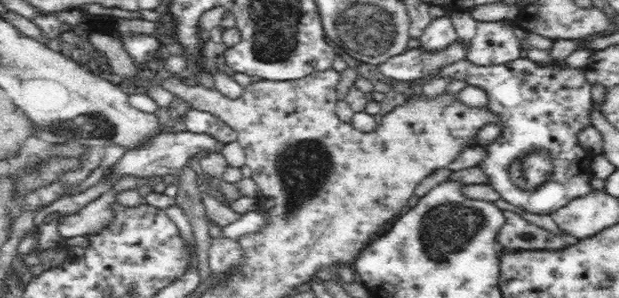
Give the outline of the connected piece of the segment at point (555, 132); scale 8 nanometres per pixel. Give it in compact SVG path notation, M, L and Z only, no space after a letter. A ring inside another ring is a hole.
M467 59L455 62L436 73L430 73L426 77L403 82L409 86L424 87L432 79L450 79L462 81L468 86L474 86L484 90L488 96L488 109L498 112L500 119L500 133L494 141L481 145L487 152L486 158L476 165L486 174L486 184L499 193L500 199L507 201L514 207L522 207L522 210L536 215L551 215L561 207L568 205L573 199L584 197L594 191L590 183L590 173L582 175L580 167L582 161L588 159L590 149L583 148L578 143L578 133L592 126L589 116L589 107L592 106L591 86L586 82L584 73L580 69L570 69L562 65L548 65L538 67L536 63L528 59L516 59L503 65L478 66ZM546 147L550 155L554 157L554 175L548 179L548 161L540 161L540 157L528 157L520 169L516 169L516 177L524 181L524 185L540 185L540 181L546 181L536 191L522 191L516 189L510 183L508 177L508 165L512 159L542 151ZM576 177L576 195L572 193L572 179Z

